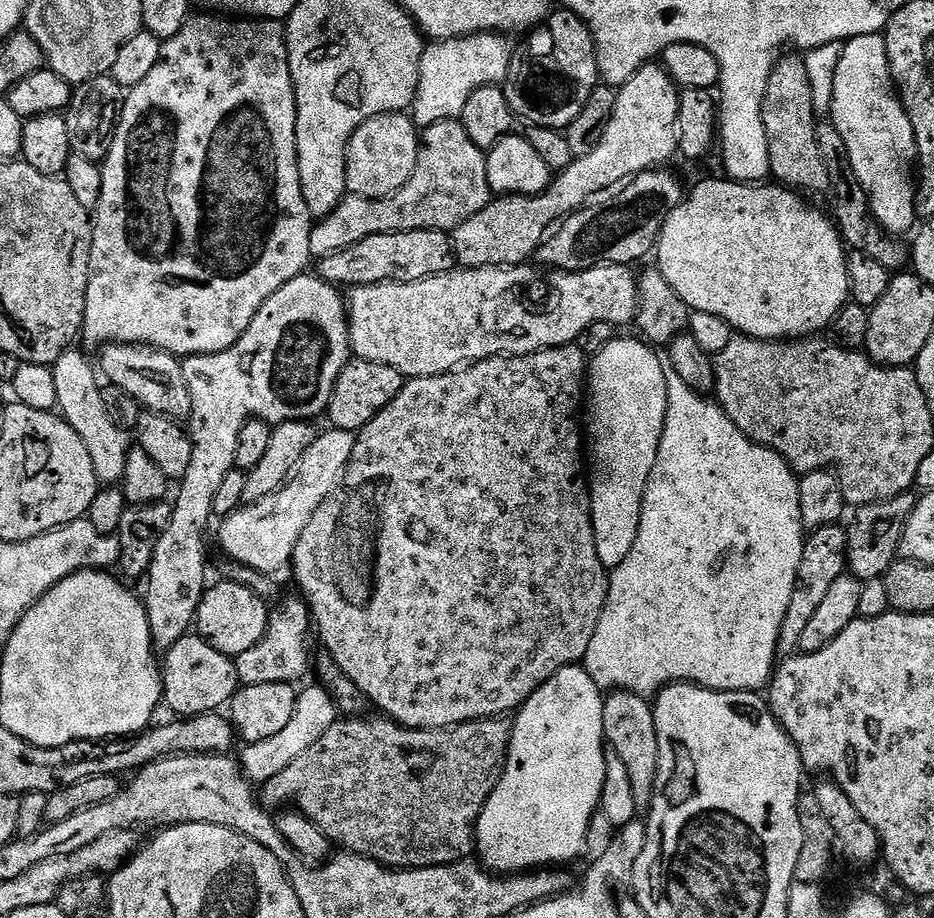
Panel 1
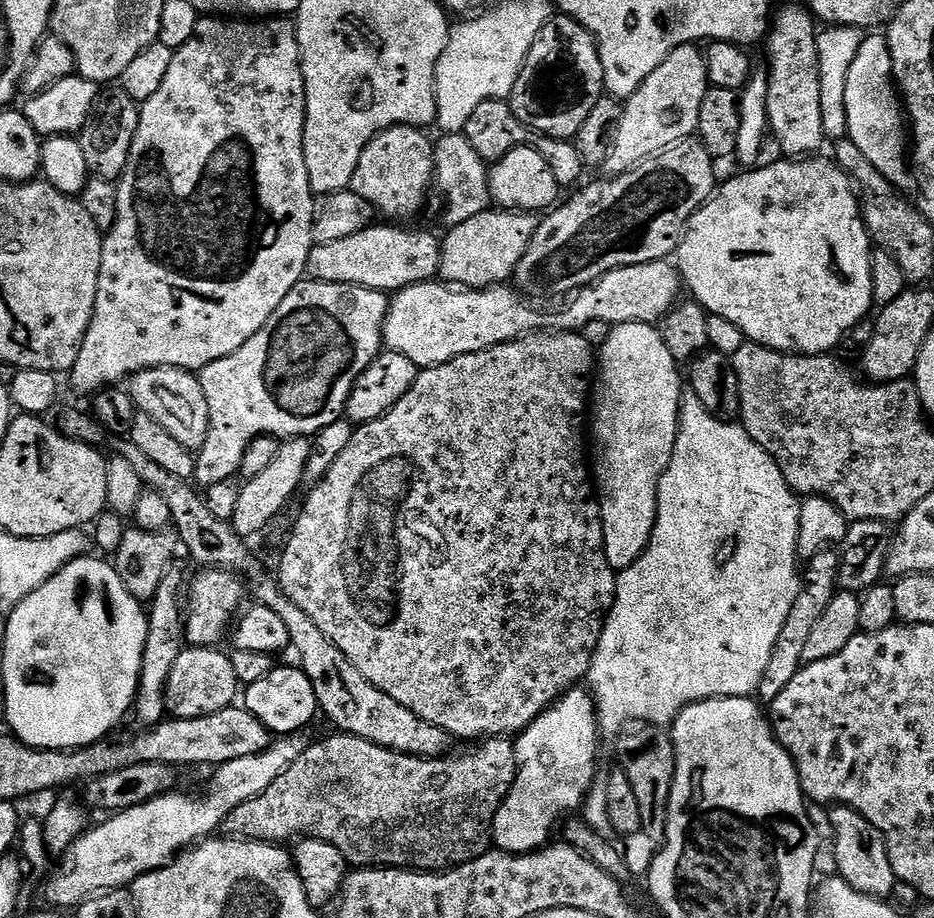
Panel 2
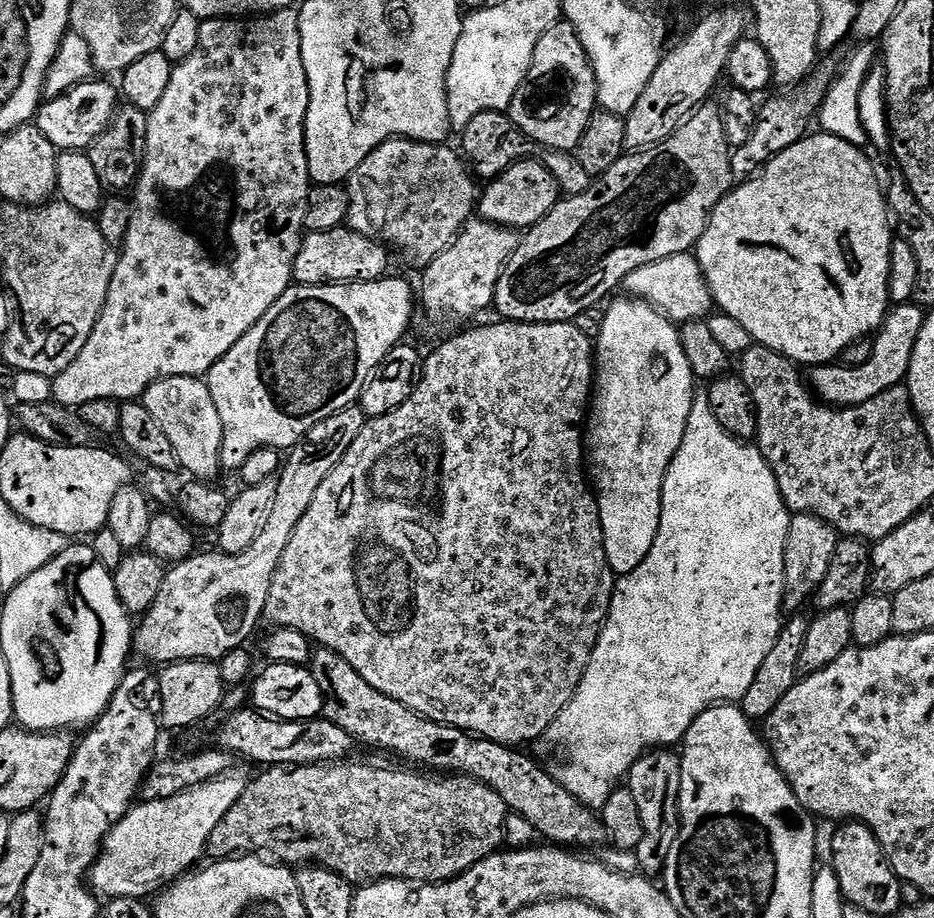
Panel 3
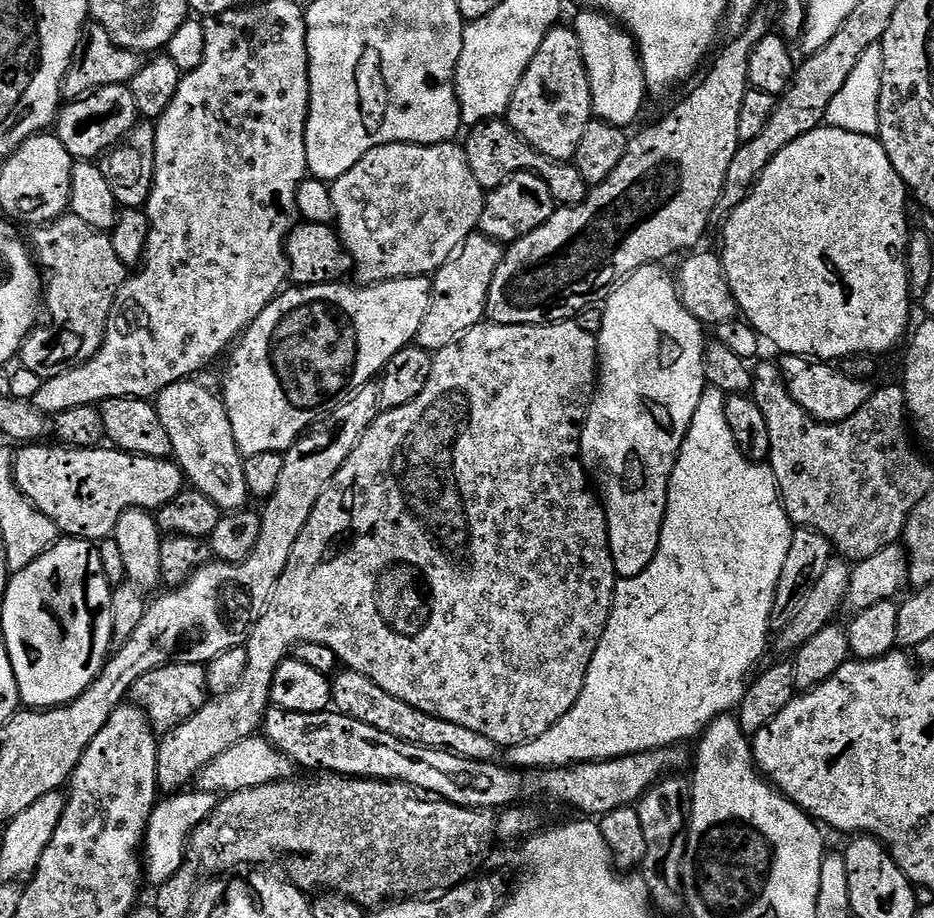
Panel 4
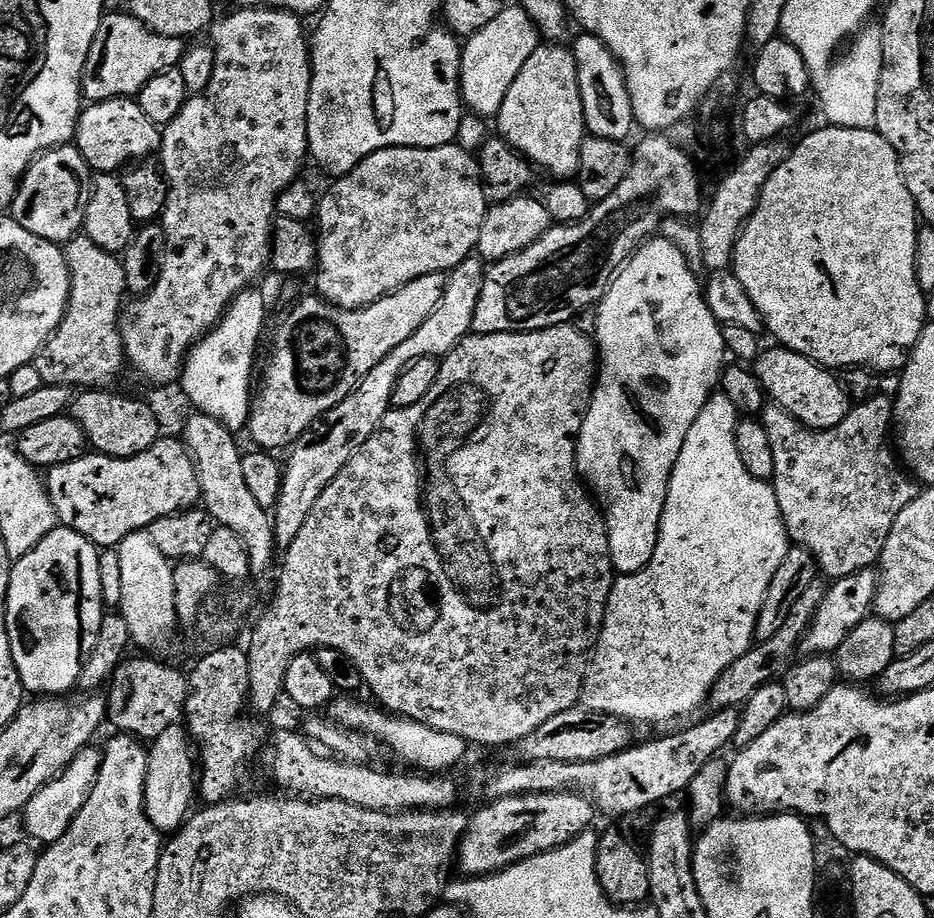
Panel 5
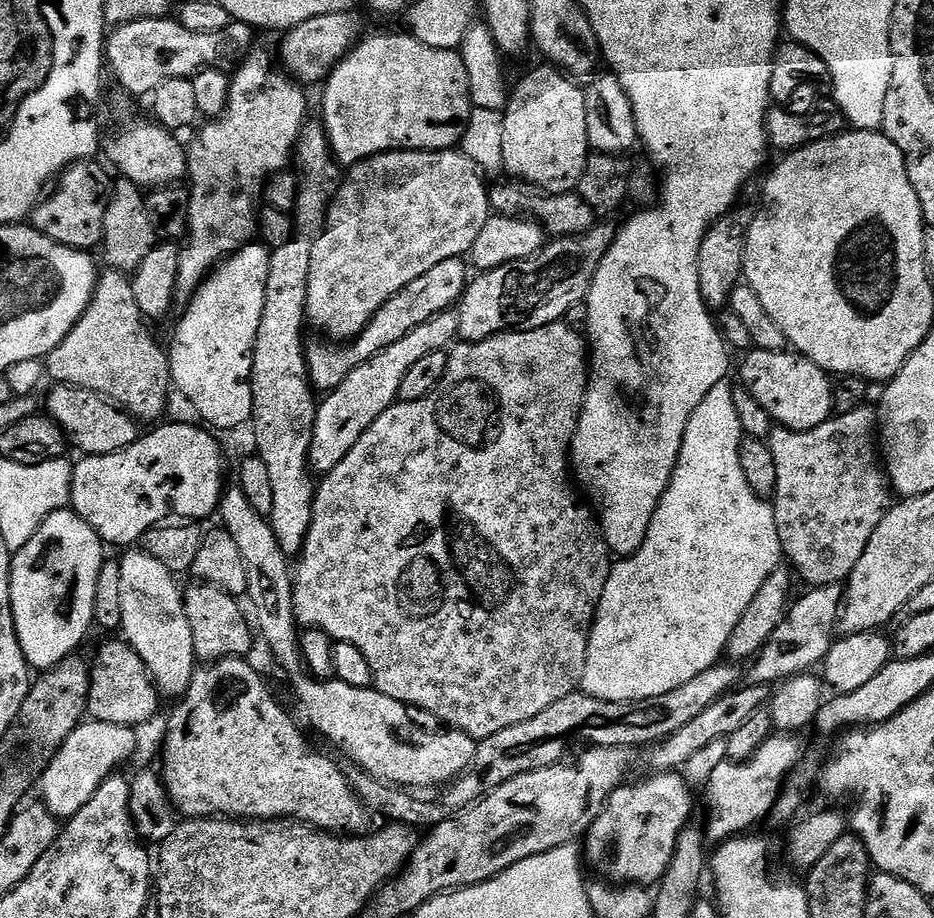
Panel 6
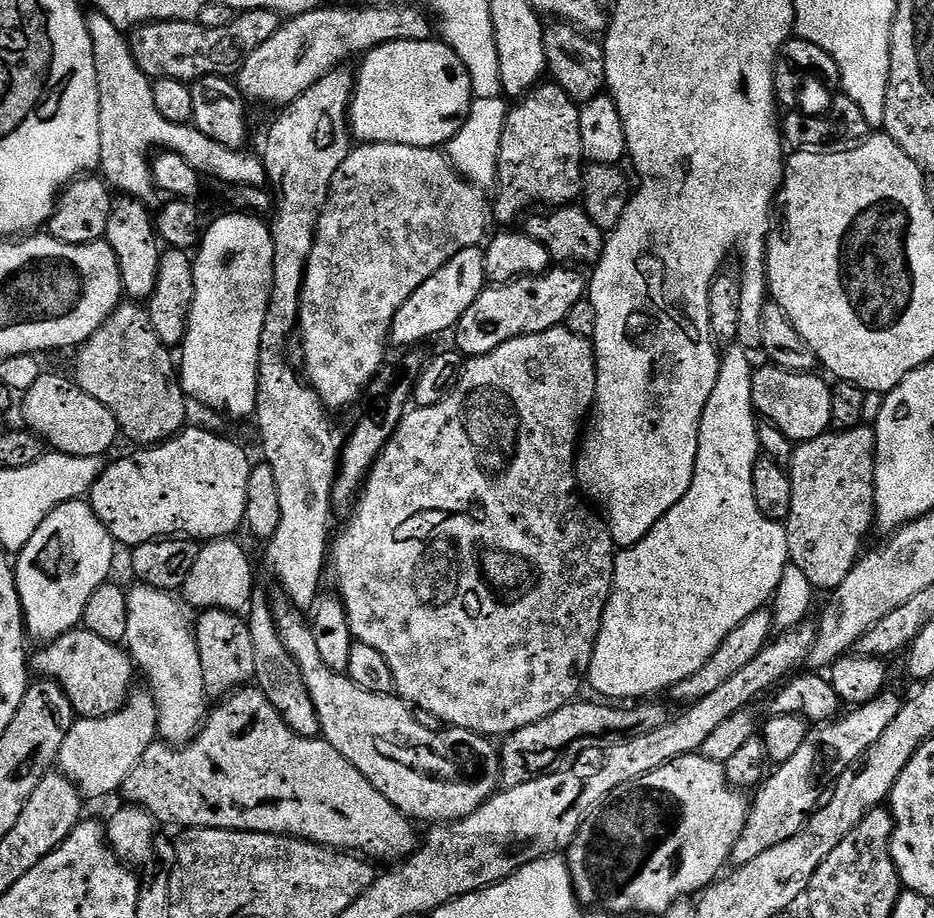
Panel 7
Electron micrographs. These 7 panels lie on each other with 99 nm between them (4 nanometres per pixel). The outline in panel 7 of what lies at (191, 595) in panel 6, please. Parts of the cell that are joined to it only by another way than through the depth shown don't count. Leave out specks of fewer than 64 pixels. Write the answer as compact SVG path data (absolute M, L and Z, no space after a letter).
M205 608L194 620L194 635L198 658L202 658L204 690L209 697L223 698L247 685L255 677L254 642L250 638L248 621L243 615L221 608Z

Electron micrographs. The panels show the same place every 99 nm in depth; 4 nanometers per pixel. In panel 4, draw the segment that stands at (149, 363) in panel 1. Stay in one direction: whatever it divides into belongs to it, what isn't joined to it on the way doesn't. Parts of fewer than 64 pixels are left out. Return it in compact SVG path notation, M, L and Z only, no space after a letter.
M189 378L179 380L166 390L162 390L159 396L155 397L156 413L162 418L162 426L166 426L166 434L170 434L170 446L180 469L184 472L187 483L193 489L218 506L221 513L238 512L249 507L250 497L246 486L246 470L244 469L245 457L241 456L238 450L238 442L234 442L234 430L230 430L230 418L226 414L226 406L219 395L216 396L204 384L199 384L199 379Z

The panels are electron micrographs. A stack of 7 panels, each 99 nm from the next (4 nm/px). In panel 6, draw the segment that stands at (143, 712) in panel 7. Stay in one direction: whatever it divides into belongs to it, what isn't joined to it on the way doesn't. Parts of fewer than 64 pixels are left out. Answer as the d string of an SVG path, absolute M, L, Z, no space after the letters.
M89 719L79 724L70 738L66 738L60 749L52 754L39 777L38 788L40 784L44 807L57 818L71 818L78 814L78 810L94 798L98 786L102 786L106 777L113 775L119 764L126 763L135 754L136 734L136 728L114 726L101 720Z

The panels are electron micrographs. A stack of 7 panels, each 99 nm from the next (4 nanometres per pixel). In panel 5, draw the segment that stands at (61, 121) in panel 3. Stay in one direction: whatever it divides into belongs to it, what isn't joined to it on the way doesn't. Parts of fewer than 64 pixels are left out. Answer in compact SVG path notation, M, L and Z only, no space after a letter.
M135 99L103 100L101 104L89 103L81 111L80 121L76 123L74 143L93 173L116 174L133 162L144 162L155 157L162 143L162 128L142 114L142 106Z

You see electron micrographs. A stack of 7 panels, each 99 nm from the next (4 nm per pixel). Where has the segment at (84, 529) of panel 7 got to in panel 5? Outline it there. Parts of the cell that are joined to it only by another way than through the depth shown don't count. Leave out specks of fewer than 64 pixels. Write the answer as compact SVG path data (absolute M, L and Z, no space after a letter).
M57 526L30 554L13 563L6 626L25 693L56 698L77 687L80 666L86 653L94 650L106 615L102 578L98 578L99 557L96 545L82 534Z

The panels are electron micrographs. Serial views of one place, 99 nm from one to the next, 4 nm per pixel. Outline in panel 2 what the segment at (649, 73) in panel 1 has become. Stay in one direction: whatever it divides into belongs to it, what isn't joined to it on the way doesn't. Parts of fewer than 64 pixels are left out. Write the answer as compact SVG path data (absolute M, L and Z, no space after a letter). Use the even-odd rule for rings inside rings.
M683 44L675 48L662 62L662 66L658 66L654 74L650 74L650 78L642 81L638 90L634 90L634 94L623 101L624 113L612 139L612 150L602 165L609 177L621 176L635 164L641 164L671 144L697 135L702 98L706 98L710 87L708 61L705 53L698 49L696 44ZM489 210L482 214L474 214L474 218L466 218L466 222L461 224L453 224L447 229L448 233L443 233L442 243L440 246L440 271L438 273L441 281L447 282L452 286L459 286L461 289L466 288L491 288L493 286L503 285L505 282L511 281L516 274L518 262L522 262L522 254L526 254L526 250L530 246L530 242L536 233L537 217L530 212L509 212L507 210Z

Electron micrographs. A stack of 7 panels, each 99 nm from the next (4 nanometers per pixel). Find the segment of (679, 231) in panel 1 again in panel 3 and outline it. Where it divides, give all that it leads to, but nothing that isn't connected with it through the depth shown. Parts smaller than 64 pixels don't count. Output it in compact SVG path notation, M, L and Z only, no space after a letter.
M823 130L817 132L817 136L809 134L803 140L794 142L794 146L782 150L770 163L765 164L759 174L750 180L737 183L731 192L727 192L714 206L706 230L694 249L696 261L702 266L702 274L712 291L715 307L723 315L734 318L734 322L739 322L751 334L755 343L782 354L797 366L833 363L844 353L846 346L879 332L884 327L884 319L888 317L890 311L887 287L894 224L890 219L884 189L880 187L877 169L872 169L864 148L854 146L842 138L834 138L829 132Z

